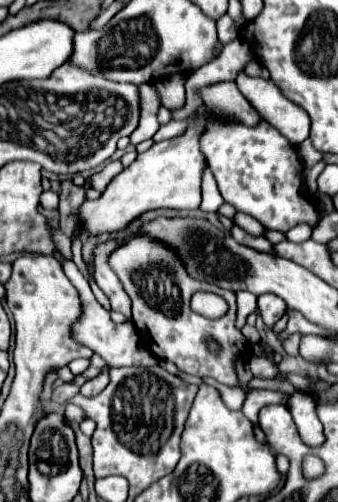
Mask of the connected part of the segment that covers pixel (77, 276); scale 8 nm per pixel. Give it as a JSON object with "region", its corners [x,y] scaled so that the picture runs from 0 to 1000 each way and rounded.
{"region":[[[192,520],[186,524],[186,536],[192,536],[192,548],[204,552],[204,560],[234,580],[240,608],[246,608],[240,635],[228,635],[228,643],[216,643],[216,675],[228,675],[234,683],[251,683],[251,691],[263,691],[269,699],[281,699],[287,707],[299,707],[305,719],[322,731],[376,731],[376,727],[423,727],[423,731],[441,731],[441,727],[464,727],[470,715],[453,703],[441,703],[435,695],[423,695],[417,703],[405,699],[411,667],[405,667],[405,655],[399,655],[393,643],[388,643],[388,651],[370,651],[370,647],[352,647],[352,643],[334,643],[328,639],[322,620],[293,608],[293,600],[281,596],[269,572],[263,572],[263,560],[234,544],[228,528],[216,520]]]}

